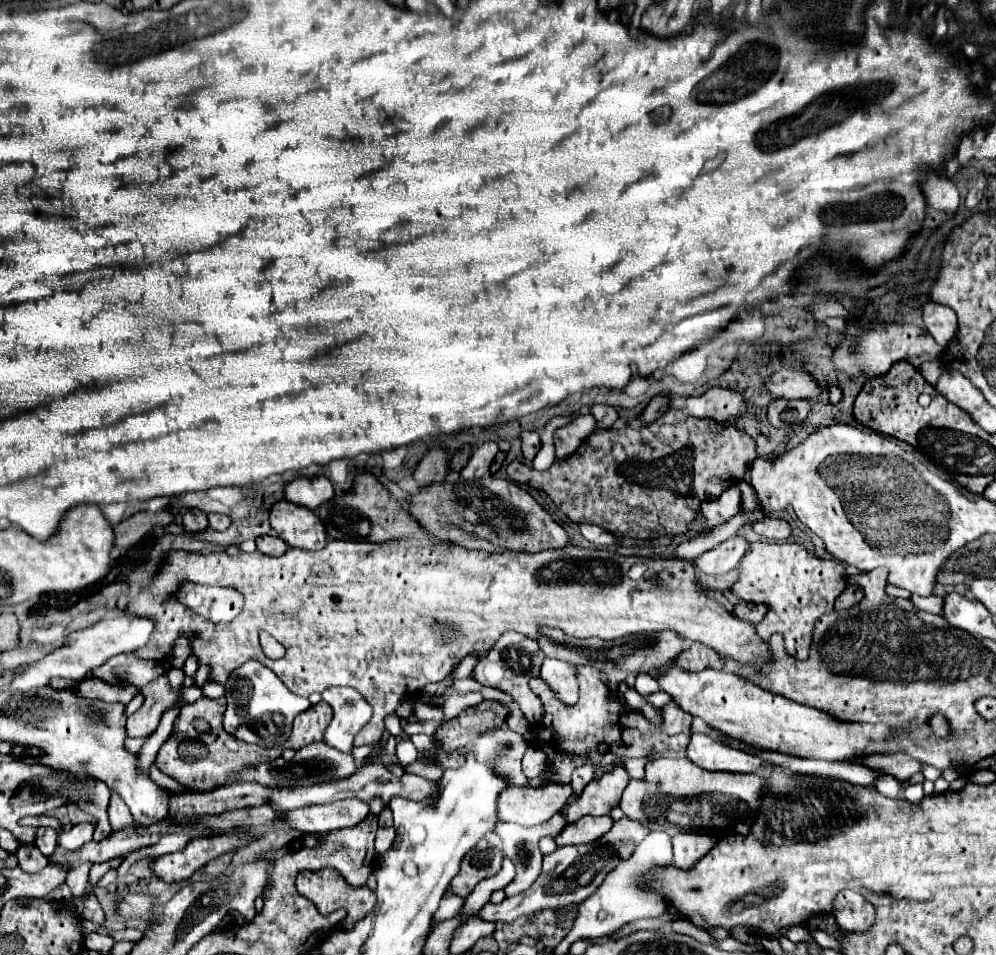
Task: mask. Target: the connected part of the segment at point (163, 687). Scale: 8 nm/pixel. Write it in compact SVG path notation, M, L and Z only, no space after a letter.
M159 676L159 680L143 686L141 694L145 696L145 702L127 718L129 738L149 736L151 732L155 732L155 728L159 726L161 715L169 706L175 706L177 702L191 704L203 696L201 688L197 688L197 686L193 686L193 688L181 686L177 690L173 690L165 676Z

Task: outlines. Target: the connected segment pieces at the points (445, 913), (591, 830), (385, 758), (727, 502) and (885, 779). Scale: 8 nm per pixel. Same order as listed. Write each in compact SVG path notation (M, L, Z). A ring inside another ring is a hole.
M447 894L447 896L441 900L439 912L437 912L433 924L437 924L439 920L445 920L445 918L455 916L455 914L463 908L463 904L465 904L465 898L459 898L459 896L455 896L455 894Z
M585 816L585 818L581 818L581 820L577 820L575 824L569 824L569 826L555 838L555 842L557 842L559 846L593 842L593 840L597 840L601 834L605 834L605 830L609 830L611 826L613 826L611 816Z
M389 736L387 744L383 746L383 750L381 750L379 754L365 758L365 760L363 760L363 766L373 764L373 762L381 762L383 766L393 766L393 764L399 766L399 760L397 760L397 754L395 754L395 736Z
M731 486L729 490L725 490L717 500L705 502L701 506L701 514L707 518L707 528L703 536L707 536L713 530L713 526L733 518L739 510L741 510L741 490L737 486Z
M881 776L873 786L875 786L875 790L879 790L881 794L885 794L887 798L897 798L899 792L901 792L903 782L901 782L899 778L895 778L895 776Z

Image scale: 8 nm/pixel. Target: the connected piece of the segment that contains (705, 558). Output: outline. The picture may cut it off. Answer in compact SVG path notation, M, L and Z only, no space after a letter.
M735 536L715 550L705 552L695 560L695 566L703 574L723 574L737 567L747 550L747 542L741 536Z

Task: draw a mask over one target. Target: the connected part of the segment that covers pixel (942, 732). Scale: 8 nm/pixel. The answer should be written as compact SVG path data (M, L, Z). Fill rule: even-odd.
M935 714L931 720L929 720L929 728L931 728L931 734L935 738L951 738L953 736L953 730L949 728L947 720L943 718L943 714Z

